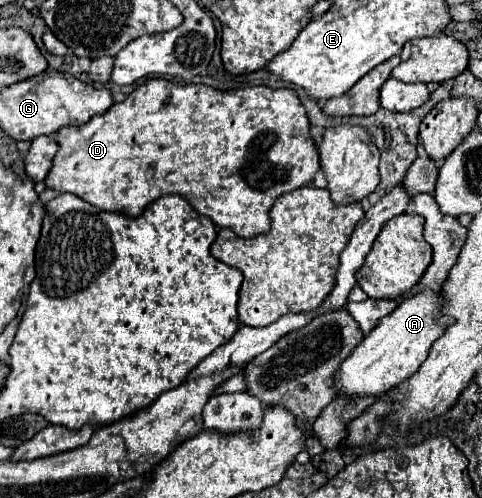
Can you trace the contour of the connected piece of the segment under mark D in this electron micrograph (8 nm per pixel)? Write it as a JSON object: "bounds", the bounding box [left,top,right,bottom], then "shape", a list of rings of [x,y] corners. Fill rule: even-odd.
{"bounds":[46,78,320,238],"shape":[[[152,78],[138,86],[124,102],[114,104],[82,126],[66,126],[56,132],[58,152],[46,176],[46,186],[70,192],[104,212],[140,216],[164,194],[184,196],[190,206],[208,216],[220,228],[232,228],[240,238],[250,238],[270,228],[268,210],[284,192],[308,186],[320,170],[318,150],[310,136],[310,122],[298,96],[290,88],[270,90],[254,86],[220,92],[204,84],[180,86],[170,80]]]}

